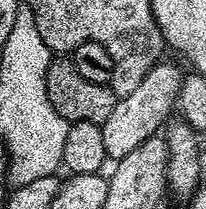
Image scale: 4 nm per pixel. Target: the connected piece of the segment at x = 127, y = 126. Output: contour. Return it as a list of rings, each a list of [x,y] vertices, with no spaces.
[[[161,60],[154,68],[150,68],[150,72],[146,72],[146,76],[142,76],[134,92],[117,97],[114,112],[110,112],[110,116],[106,116],[106,120],[100,123],[102,148],[106,148],[109,159],[119,160],[130,156],[130,152],[134,152],[134,148],[138,148],[142,140],[157,137],[161,133],[164,120],[171,110],[173,113],[176,106],[181,77],[182,70],[174,63]]]

